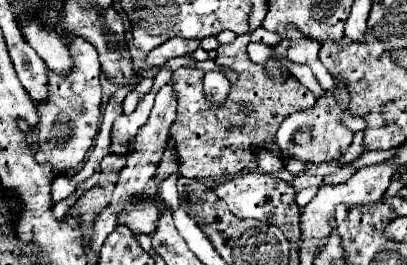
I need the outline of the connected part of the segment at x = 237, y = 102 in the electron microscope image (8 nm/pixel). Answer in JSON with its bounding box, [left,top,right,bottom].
[172,33,314,181]

